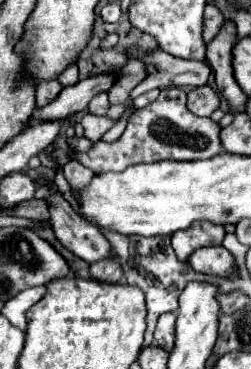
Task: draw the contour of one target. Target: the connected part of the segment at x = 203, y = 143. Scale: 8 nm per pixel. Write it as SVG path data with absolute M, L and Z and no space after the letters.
M170 86L162 90L158 100L136 110L124 134L116 142L96 142L88 152L76 152L76 160L96 172L122 172L132 164L158 160L204 160L222 152L220 126L210 118L200 118L186 108L186 92Z

